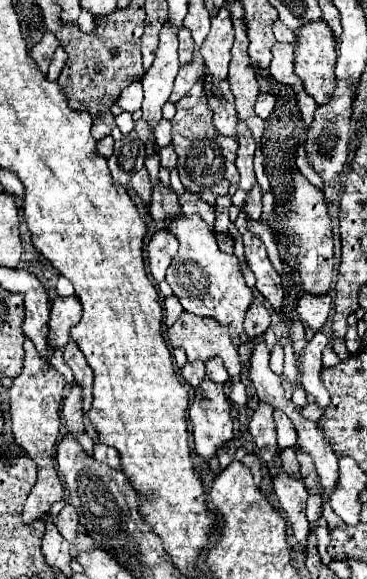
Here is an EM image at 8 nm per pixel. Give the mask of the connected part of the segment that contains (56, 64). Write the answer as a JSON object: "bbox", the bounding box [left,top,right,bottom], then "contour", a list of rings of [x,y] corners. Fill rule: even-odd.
{"bbox":[47,48,67,80],"contour":[[[57,48],[55,56],[53,56],[53,60],[51,60],[51,66],[49,66],[49,74],[47,74],[47,78],[49,78],[49,80],[55,80],[55,78],[59,76],[59,72],[61,72],[61,68],[63,68],[65,60],[67,60],[67,54],[65,54],[65,50]]]}

